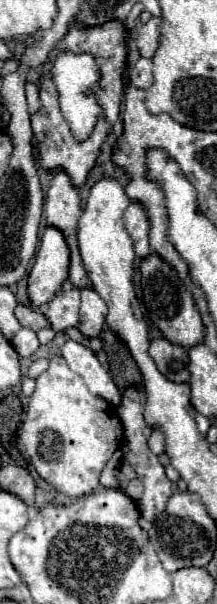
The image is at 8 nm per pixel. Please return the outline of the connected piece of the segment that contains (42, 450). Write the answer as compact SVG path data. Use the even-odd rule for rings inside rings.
M54 355L50 367L36 379L36 389L24 411L20 429L20 441L36 473L68 497L88 495L100 485L100 471L120 447L122 439L124 431L116 407L92 395L82 377L70 371L64 357Z

